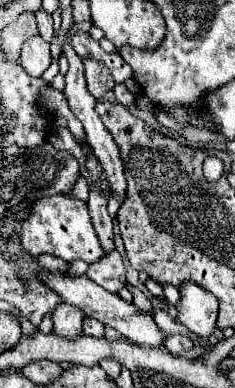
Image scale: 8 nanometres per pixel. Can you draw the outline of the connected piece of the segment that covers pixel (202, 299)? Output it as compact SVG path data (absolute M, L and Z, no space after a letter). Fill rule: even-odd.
M184 283L178 287L180 301L176 303L178 321L194 331L198 337L208 337L214 333L218 303L216 297L198 283Z

